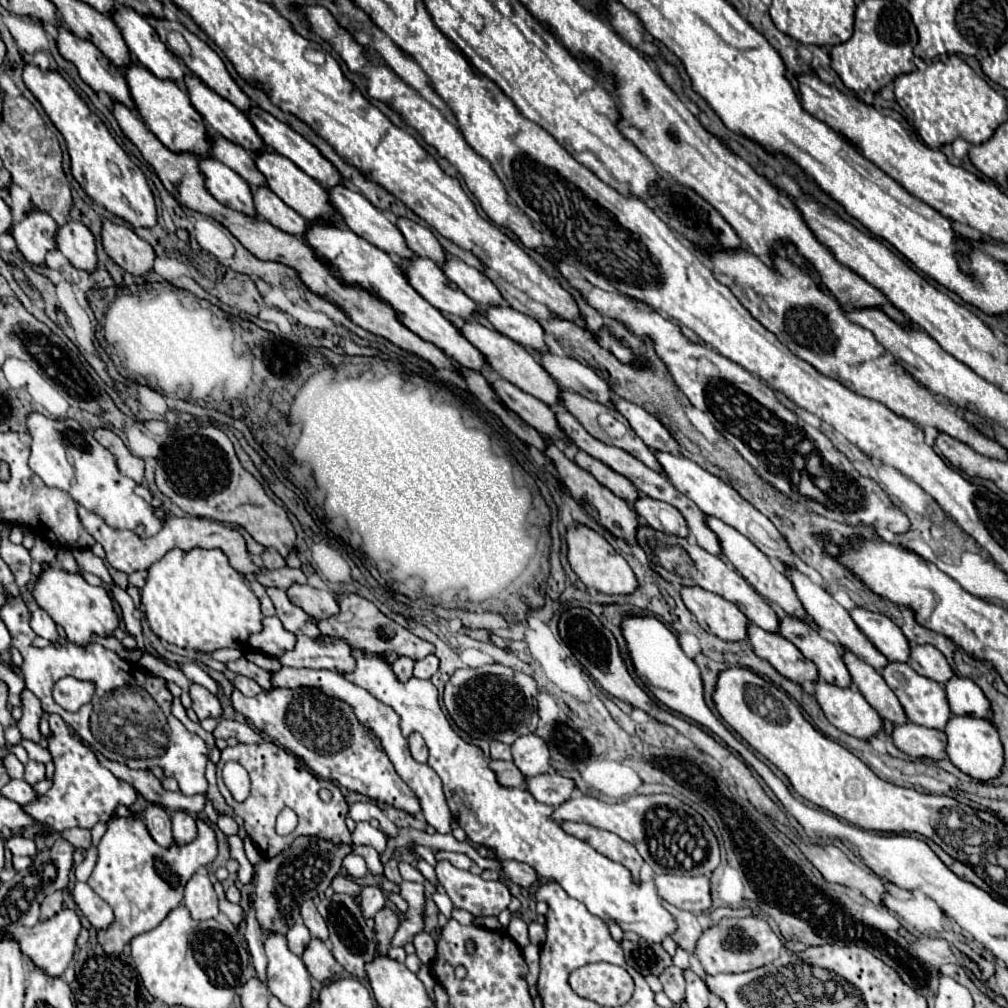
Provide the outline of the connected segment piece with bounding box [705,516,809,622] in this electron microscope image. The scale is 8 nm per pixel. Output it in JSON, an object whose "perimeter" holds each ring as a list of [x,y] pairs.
{"perimeter":[[[705,516],[705,524],[711,528],[711,532],[717,536],[719,540],[719,546],[721,546],[721,554],[735,566],[735,570],[759,592],[763,594],[765,598],[773,600],[781,610],[785,610],[785,614],[801,614],[801,618],[807,620],[807,614],[801,606],[801,602],[797,602],[797,594],[793,594],[793,586],[789,586],[789,578],[785,578],[785,574],[781,574],[777,570],[777,566],[773,566],[773,562],[753,544],[749,542],[743,534],[739,534],[735,528],[727,526],[725,522],[721,522],[719,518],[715,516]]]}

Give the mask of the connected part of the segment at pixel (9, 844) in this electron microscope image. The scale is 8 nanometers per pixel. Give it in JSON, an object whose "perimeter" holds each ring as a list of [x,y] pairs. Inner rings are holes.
{"perimeter":[[[21,836],[5,840],[5,848],[9,848],[15,856],[29,856],[29,858],[35,856],[35,852],[37,852],[35,840],[33,838],[21,838]]]}

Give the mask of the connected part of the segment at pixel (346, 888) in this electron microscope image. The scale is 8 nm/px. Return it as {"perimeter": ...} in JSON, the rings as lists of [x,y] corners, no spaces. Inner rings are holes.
{"perimeter":[[[337,876],[335,880],[333,880],[333,890],[335,892],[347,892],[347,894],[355,894],[359,888],[353,888],[353,886],[357,886],[357,882],[355,880],[351,880],[351,878],[347,878],[347,876]]]}

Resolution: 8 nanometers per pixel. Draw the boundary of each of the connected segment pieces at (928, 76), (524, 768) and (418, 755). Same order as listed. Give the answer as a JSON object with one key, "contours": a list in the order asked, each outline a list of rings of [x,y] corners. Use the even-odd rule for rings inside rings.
{"contours":[[[[949,56],[947,60],[939,60],[939,62],[933,62],[931,66],[927,66],[925,70],[915,70],[915,72],[909,72],[909,74],[901,74],[901,76],[897,76],[895,78],[895,96],[897,96],[897,104],[903,108],[903,112],[905,112],[905,116],[913,122],[913,128],[917,130],[917,134],[921,136],[921,140],[929,146],[929,148],[941,148],[943,144],[951,144],[955,138],[963,138],[963,140],[967,140],[969,144],[981,144],[981,142],[985,142],[985,140],[989,140],[991,136],[993,136],[993,130],[997,130],[997,126],[1001,126],[1003,122],[1007,122],[1007,100],[999,94],[999,92],[995,92],[983,78],[979,78],[959,56]]],[[[527,734],[511,744],[513,762],[523,776],[539,776],[549,768],[549,750],[537,734]]],[[[413,732],[413,734],[409,736],[409,746],[411,746],[411,754],[413,754],[413,758],[415,758],[417,762],[425,764],[425,762],[427,762],[427,752],[429,752],[429,750],[427,750],[427,746],[425,746],[421,734]]]]}

